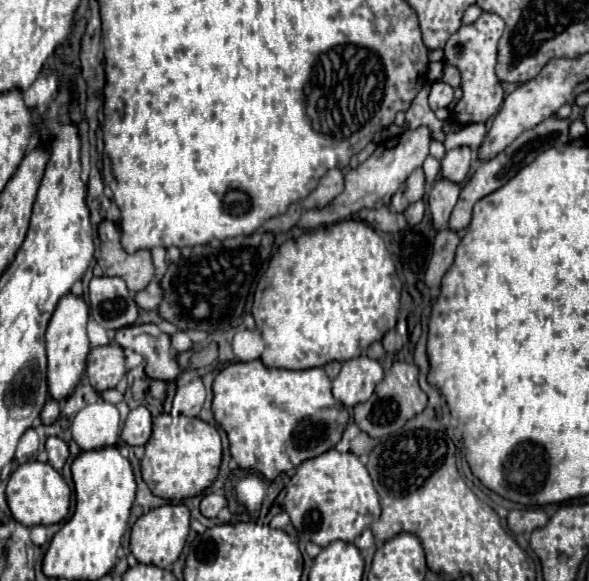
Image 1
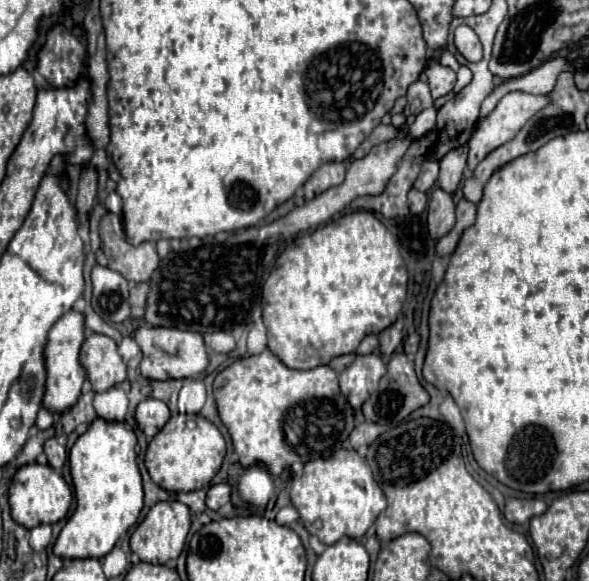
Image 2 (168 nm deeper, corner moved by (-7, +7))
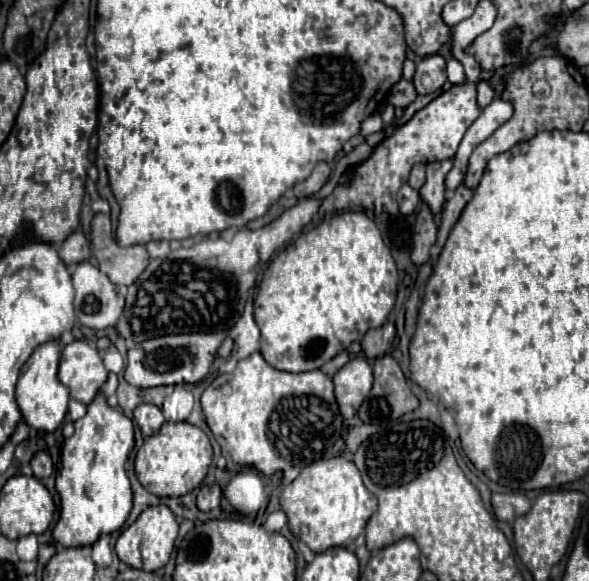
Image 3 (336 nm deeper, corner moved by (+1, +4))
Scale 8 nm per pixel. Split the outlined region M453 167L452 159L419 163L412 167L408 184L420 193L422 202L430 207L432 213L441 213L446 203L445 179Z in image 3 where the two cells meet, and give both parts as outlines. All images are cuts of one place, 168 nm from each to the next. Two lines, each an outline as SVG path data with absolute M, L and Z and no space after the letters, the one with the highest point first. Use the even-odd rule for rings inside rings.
M452 159L426 164L426 181L418 192L422 202L430 207L434 214L441 213L446 203L445 179L452 167Z
M419 163L412 167L408 184L412 189L419 191L426 181L426 164Z

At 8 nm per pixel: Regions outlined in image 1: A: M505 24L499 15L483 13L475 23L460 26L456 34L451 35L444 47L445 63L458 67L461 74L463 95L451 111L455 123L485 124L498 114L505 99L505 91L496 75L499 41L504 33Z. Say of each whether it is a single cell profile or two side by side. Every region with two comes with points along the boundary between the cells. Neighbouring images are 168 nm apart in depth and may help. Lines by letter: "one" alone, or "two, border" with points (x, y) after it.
A: one

